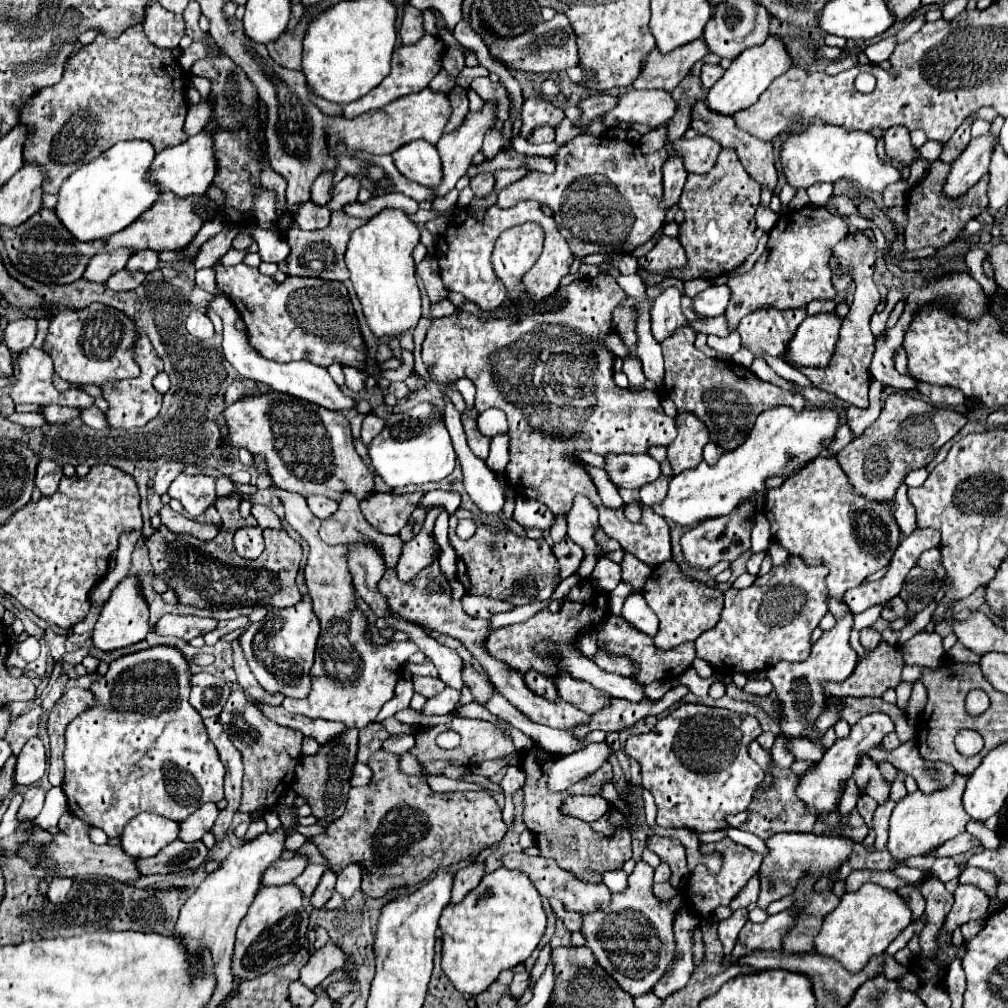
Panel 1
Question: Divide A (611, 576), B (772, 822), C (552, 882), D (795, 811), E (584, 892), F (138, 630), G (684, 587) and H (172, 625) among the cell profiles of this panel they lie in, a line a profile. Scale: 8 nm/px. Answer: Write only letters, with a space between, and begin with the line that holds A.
A
B D
C E
F
G
H

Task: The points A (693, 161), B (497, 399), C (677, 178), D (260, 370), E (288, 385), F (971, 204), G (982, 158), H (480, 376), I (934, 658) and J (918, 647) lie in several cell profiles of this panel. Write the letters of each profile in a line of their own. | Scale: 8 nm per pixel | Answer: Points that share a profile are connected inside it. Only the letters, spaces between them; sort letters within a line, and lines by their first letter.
A
B H
C
D E
F
G
I J

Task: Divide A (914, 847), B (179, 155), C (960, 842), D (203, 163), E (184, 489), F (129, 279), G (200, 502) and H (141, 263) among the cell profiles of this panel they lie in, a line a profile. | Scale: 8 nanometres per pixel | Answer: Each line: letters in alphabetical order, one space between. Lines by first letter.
A
B D
C
E G
F
H

